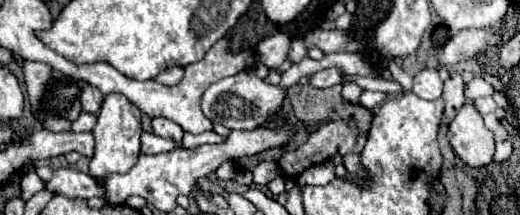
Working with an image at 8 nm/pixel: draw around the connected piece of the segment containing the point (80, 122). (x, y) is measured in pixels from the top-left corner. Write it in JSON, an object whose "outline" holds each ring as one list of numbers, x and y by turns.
{"outline":[[81,111,79,113,79,117,71,123,71,131,91,131,93,129,93,125,95,125,95,121,97,121,97,117,93,115,93,113,87,113,87,111]]}

